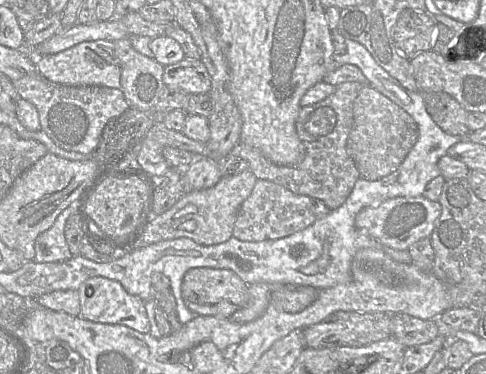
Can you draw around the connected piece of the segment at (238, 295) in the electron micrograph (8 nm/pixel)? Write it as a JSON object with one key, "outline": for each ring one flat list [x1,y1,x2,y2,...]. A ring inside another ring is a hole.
{"outline":[[192,268,184,275,181,294,185,305,196,315,229,318,249,301,248,284,233,271]]}

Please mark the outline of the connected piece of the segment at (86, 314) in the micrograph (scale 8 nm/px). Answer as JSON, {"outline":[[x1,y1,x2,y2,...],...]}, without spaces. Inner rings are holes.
{"outline":[[95,276,84,281,78,292,82,318,98,323,124,325,141,333,150,333,145,301,139,296,129,294,120,282]]}

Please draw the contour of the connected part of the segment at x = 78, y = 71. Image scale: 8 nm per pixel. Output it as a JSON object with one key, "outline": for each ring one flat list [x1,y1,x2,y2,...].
{"outline":[[84,41,56,54,35,57,38,73,47,80,72,87,99,86,120,89,121,67,113,41]]}

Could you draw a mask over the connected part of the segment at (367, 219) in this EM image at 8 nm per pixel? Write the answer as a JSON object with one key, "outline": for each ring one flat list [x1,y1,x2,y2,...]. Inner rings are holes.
{"outline":[[424,196,395,197,376,207,362,209,356,216,355,226,376,239,383,248,408,250,417,241,430,238,441,211,439,202,428,200]]}

